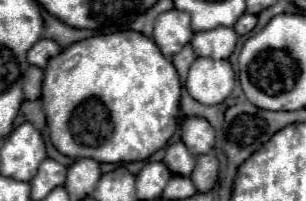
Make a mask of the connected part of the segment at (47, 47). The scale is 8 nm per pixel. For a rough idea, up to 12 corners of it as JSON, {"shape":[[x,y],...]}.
{"shape":[[39,39],[27,57],[43,69],[61,47],[53,39]]}

